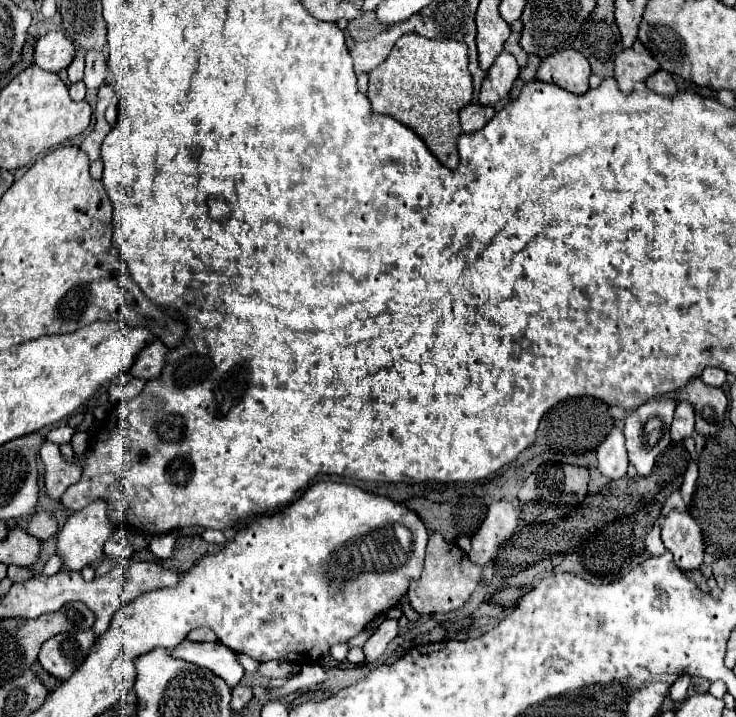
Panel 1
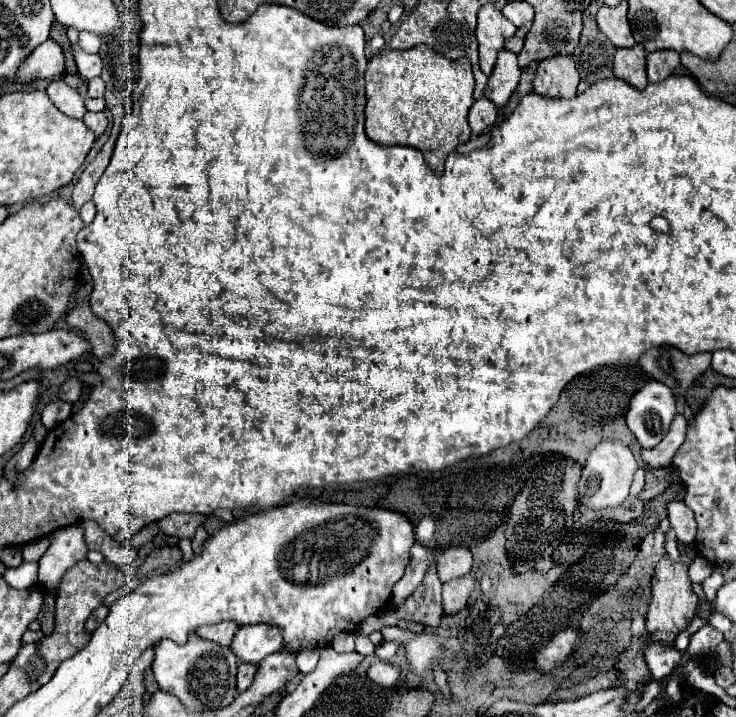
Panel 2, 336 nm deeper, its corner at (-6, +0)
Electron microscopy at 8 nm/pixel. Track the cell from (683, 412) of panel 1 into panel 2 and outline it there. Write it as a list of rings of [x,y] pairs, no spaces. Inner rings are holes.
[[[676,415],[676,419],[672,421],[672,427],[668,431],[668,435],[656,445],[656,449],[648,449],[642,451],[642,459],[650,465],[650,467],[664,467],[672,463],[672,457],[676,453],[676,449],[682,445],[684,437],[686,437],[686,419],[684,415]]]

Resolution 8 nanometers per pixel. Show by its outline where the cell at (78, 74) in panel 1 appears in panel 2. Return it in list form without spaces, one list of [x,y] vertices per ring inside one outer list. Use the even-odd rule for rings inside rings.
[[[76,44],[72,46],[74,61],[76,61],[76,67],[78,67],[78,73],[84,77],[84,79],[92,79],[92,77],[98,77],[100,71],[102,71],[102,61],[98,55],[88,55],[84,53],[81,47]]]

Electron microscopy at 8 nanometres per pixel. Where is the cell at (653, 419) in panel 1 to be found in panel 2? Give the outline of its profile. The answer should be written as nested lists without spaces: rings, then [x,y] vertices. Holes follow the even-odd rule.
[[[648,381],[632,399],[626,413],[630,431],[642,449],[656,447],[676,417],[672,391],[660,381]]]

